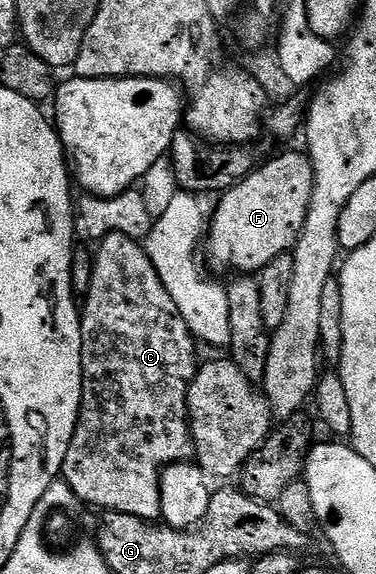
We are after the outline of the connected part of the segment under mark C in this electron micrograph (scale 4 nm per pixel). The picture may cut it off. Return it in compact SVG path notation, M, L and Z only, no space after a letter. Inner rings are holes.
M108 233L97 240L98 252L94 255L94 268L90 271L90 284L86 287L86 303L81 304L82 316L82 400L78 410L76 429L72 433L72 441L68 445L68 453L64 457L61 478L72 489L75 500L91 503L103 512L119 511L147 520L157 520L161 516L161 477L162 471L173 463L185 463L195 458L194 438L190 436L190 410L188 409L188 389L192 385L195 373L200 366L199 348L184 317L180 317L180 309L176 309L176 301L172 301L172 293L164 289L164 281L160 281L160 273L156 273L156 265L148 257L145 246L139 240L123 235Z

